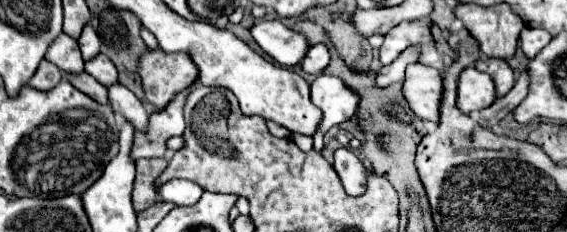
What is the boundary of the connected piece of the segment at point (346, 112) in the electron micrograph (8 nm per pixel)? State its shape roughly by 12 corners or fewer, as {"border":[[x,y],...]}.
{"border":[[321,74],[311,100],[323,110],[313,150],[325,132],[355,116],[359,94],[341,78]]}

